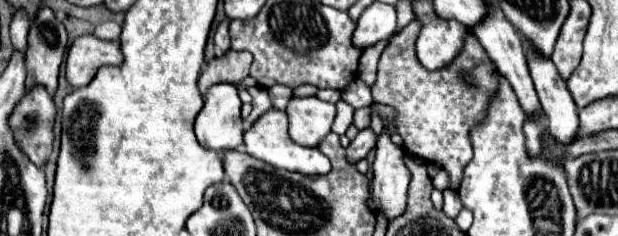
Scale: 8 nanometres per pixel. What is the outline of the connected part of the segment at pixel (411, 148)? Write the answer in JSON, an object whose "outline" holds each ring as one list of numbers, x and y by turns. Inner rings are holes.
{"outline":[[411,21,401,33,397,33,391,39,391,43,385,47,379,59,377,81,371,91,375,103,389,105,395,109,393,127,403,137,403,151,415,159,421,159,423,163,439,163,449,173,449,189,457,191,459,181,463,177,463,169,467,161,471,161,471,153,473,153,471,137,469,137,471,125,475,125,475,121,483,117,483,109,487,109,487,97,495,93,495,77,491,77,491,73,495,73,495,63,489,61,487,53,483,53,483,47,479,45,479,41,475,41,475,35,469,31,467,41,463,43,463,53,459,53,459,57,455,57,455,61,451,61,447,69,427,71,423,69,415,53,415,37,419,35,419,29,421,25,417,21]]}

